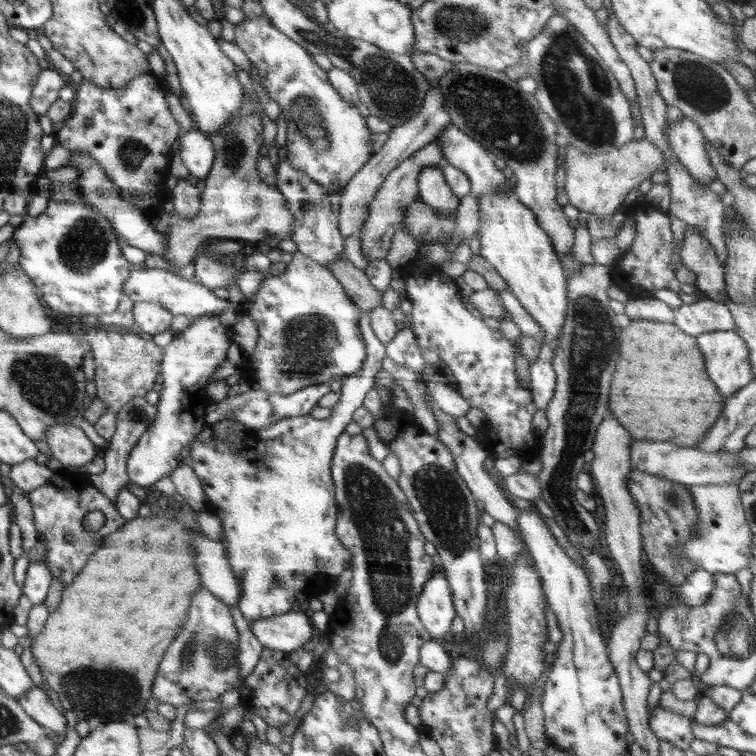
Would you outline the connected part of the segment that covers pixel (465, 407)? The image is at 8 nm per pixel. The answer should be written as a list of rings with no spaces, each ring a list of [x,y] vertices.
[[[432,374],[425,384],[432,396],[432,400],[436,402],[436,406],[453,417],[465,416],[470,410],[469,400],[464,399],[462,395],[452,386],[448,386],[448,380],[444,376]]]

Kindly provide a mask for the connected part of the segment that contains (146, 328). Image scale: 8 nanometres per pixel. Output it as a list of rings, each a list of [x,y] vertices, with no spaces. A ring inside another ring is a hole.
[[[138,301],[134,303],[134,328],[155,335],[171,327],[174,316],[158,301]]]

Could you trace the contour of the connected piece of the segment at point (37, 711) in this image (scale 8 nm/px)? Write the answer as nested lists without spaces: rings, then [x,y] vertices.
[[[31,686],[21,698],[16,700],[37,724],[55,732],[59,739],[65,735],[67,722],[64,716],[49,702],[43,690],[38,686]]]

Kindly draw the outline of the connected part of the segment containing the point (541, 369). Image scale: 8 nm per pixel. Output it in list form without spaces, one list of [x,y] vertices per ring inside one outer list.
[[[536,357],[530,362],[529,373],[531,376],[529,388],[532,390],[533,402],[537,409],[546,410],[556,388],[557,376],[554,367],[551,362],[544,362]]]

